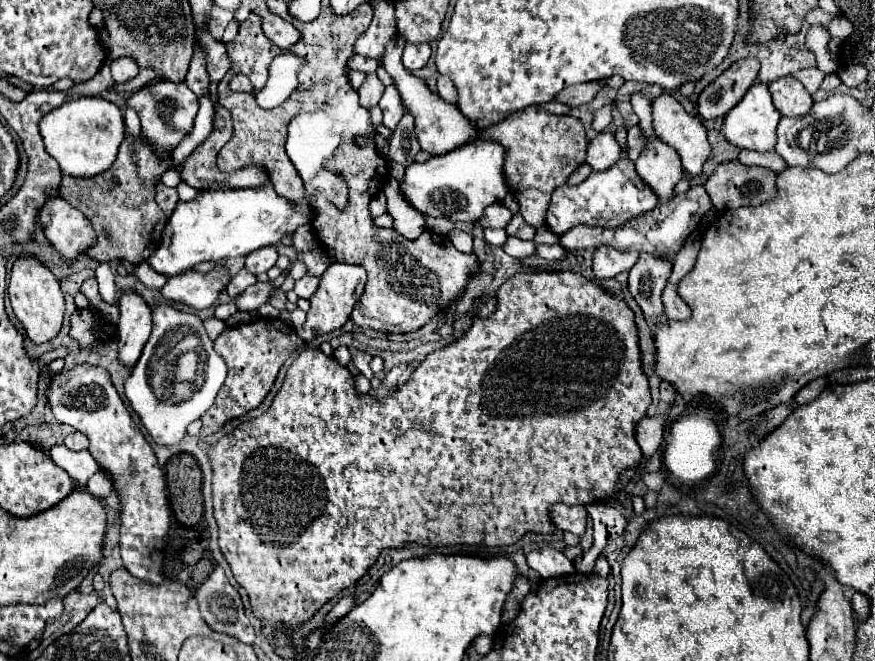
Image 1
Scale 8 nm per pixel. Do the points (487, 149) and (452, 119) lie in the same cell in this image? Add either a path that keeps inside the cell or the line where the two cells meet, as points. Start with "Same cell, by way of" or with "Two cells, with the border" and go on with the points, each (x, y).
Two cells, with the border (432, 156), (443, 155), (453, 151), (456, 147), (464, 146), (476, 136), (478, 131)

